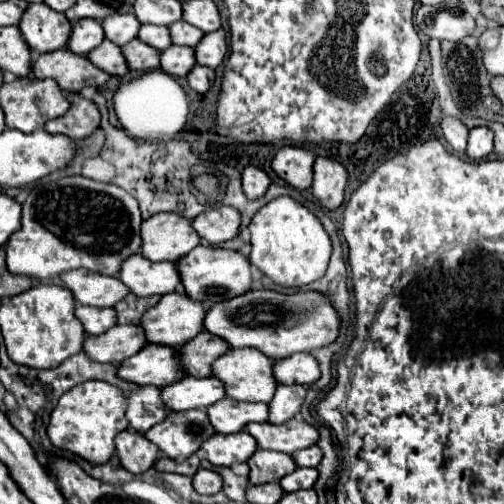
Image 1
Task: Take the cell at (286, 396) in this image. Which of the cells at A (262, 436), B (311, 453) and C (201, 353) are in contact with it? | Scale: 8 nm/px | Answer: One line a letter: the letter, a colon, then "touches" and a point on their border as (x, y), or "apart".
A: touches (283, 421)
B: apart
C: apart

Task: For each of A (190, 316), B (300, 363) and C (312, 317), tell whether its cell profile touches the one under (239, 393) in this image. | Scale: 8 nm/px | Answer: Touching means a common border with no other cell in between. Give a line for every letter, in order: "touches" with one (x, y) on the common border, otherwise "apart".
A: apart
B: touches (272, 373)
C: touches (254, 349)

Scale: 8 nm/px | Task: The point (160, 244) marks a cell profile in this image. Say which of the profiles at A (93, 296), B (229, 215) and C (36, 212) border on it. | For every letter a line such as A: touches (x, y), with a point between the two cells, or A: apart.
A: apart
B: touches (196, 232)
C: touches (140, 236)

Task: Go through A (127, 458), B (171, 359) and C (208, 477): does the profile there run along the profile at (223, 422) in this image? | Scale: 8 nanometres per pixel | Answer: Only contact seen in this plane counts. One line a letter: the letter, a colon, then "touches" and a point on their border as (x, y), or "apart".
A: apart
B: apart
C: apart

